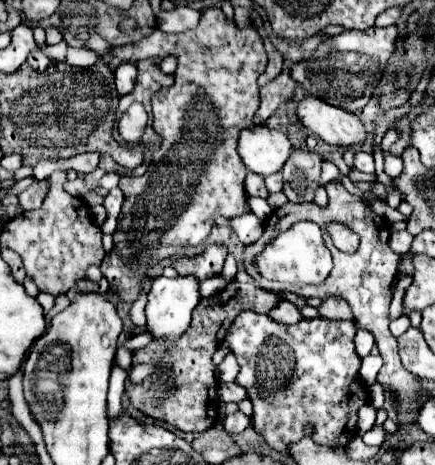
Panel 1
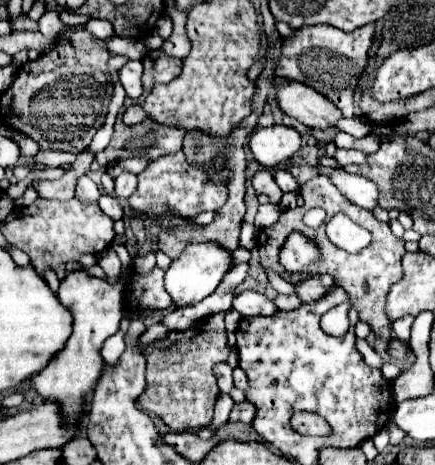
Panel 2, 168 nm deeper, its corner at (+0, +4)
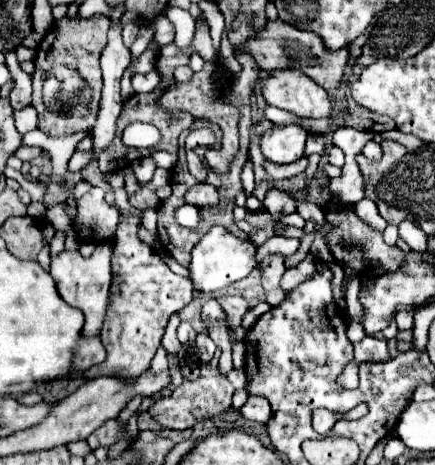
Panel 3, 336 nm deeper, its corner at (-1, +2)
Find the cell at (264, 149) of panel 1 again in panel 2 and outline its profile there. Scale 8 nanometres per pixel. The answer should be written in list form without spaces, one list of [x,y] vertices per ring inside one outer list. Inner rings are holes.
[[[287,126],[259,128],[249,136],[249,148],[253,158],[263,168],[275,168],[289,160],[301,146],[301,136],[297,130]]]

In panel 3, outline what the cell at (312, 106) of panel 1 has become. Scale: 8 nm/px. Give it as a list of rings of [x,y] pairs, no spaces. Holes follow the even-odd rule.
[[[296,68],[270,72],[270,76],[262,80],[262,96],[264,96],[266,104],[276,106],[280,110],[288,110],[302,118],[324,118],[324,116],[332,114],[326,90],[322,86],[316,86],[316,82],[312,82],[312,78],[308,78],[302,70],[296,70]]]

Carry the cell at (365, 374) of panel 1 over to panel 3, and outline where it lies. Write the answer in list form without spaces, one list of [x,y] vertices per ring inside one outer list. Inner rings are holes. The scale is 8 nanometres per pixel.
[[[350,322],[347,325],[347,337],[352,342],[359,342],[366,336],[363,326],[360,323]]]

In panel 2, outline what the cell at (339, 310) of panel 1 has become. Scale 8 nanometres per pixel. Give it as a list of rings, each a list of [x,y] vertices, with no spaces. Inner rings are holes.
[[[323,274],[323,276],[313,276],[301,284],[297,284],[297,292],[299,292],[299,298],[305,302],[305,304],[311,304],[311,302],[317,302],[321,298],[325,298],[333,288],[337,288],[337,280],[329,274]]]

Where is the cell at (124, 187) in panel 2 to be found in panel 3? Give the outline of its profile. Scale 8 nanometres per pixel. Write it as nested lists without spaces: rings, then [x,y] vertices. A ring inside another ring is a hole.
[[[146,156],[146,158],[138,158],[136,162],[132,162],[130,168],[134,170],[138,182],[144,184],[144,182],[150,182],[152,180],[152,174],[156,170],[156,162],[154,162],[152,156]]]

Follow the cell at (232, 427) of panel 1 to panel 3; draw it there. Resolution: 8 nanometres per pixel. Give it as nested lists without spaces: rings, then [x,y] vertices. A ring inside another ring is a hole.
[[[250,396],[246,400],[246,404],[240,408],[240,412],[248,418],[248,420],[254,420],[254,422],[262,422],[266,424],[272,416],[272,408],[270,408],[270,402],[264,398],[264,396]]]

